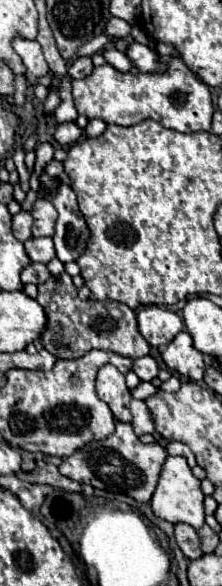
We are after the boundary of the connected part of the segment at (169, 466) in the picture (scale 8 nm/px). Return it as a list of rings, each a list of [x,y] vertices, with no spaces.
[[[166,457],[150,505],[160,519],[166,519],[170,523],[182,521],[192,525],[194,529],[200,529],[204,525],[204,493],[200,487],[200,479],[194,477],[192,469],[186,463],[186,457]]]

